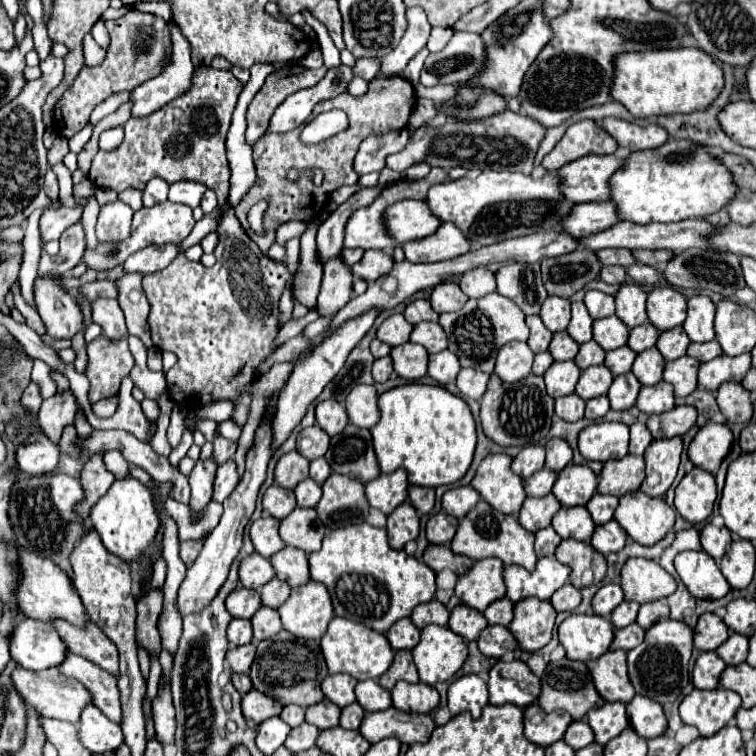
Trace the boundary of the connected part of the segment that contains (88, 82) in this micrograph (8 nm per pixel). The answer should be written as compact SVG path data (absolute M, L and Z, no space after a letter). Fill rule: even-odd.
M130 9L124 17L104 21L104 25L110 33L106 59L96 67L82 65L74 83L64 91L64 95L56 103L54 131L66 139L74 137L78 131L86 127L86 123L90 121L90 113L96 105L100 105L114 93L132 91L136 85L160 75L160 71L168 67L168 63L172 61L170 29L162 17Z

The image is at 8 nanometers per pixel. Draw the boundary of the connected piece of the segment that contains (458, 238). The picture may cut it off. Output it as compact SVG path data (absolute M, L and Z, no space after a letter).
M442 223L436 235L400 245L410 263L436 263L454 259L468 251L468 239L454 223Z

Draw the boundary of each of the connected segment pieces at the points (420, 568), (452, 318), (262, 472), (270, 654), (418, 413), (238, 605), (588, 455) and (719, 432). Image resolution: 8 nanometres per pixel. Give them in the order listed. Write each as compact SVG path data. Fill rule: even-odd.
M368 523L330 531L322 541L322 549L318 553L308 555L308 563L310 563L312 581L324 583L328 587L334 613L338 617L362 623L378 633L386 633L396 621L410 617L416 605L428 603L428 599L434 599L434 593L436 593L436 583L434 583L436 573L426 563L420 563L416 557L406 555L406 551L392 549L386 539L386 529L372 527Z
M490 293L480 299L468 299L466 305L456 313L442 313L440 325L448 335L448 351L456 353L462 367L474 367L486 373L494 371L496 355L500 347L508 341L526 341L528 327L524 323L524 313L512 299L502 297L500 293Z
M266 421L256 431L256 445L254 445L254 449L248 451L246 471L244 471L240 483L232 491L232 495L224 501L224 513L222 513L222 519L220 519L218 527L204 541L202 553L198 555L194 565L188 569L186 579L182 581L182 585L178 589L176 607L178 607L180 615L192 615L192 611L202 611L216 597L216 591L220 591L220 587L224 585L224 581L228 577L228 571L230 571L230 565L232 565L234 557L238 555L238 551L242 547L242 533L244 533L246 523L250 521L250 515L254 513L254 503L256 503L258 489L266 479L266 467L268 467L268 461L272 457L270 441L272 441L272 427L270 427L270 421Z
M280 631L276 637L260 641L256 659L250 667L250 679L254 689L258 689L264 695L270 695L280 705L300 705L310 707L324 699L324 693L320 689L320 683L328 675L326 661L322 657L318 641L310 639L298 639L290 635L288 631ZM318 663L320 663L320 679L318 679Z
M406 383L402 387L394 387L382 393L378 397L378 405L380 405L382 417L370 431L372 431L372 441L374 441L374 449L376 449L376 457L382 473L392 473L404 467L408 471L408 481L420 487L452 485L466 475L476 449L476 423L470 413L470 407L462 397L452 395L440 385Z
M238 585L226 599L226 609L232 617L250 619L260 607L262 607L260 593L254 591L254 589L242 587L242 585Z
M598 421L580 431L578 449L586 461L610 461L628 455L628 425Z
M706 423L692 439L688 447L688 459L696 467L710 471L714 475L722 465L724 457L730 453L732 441L734 441L734 435L726 425Z

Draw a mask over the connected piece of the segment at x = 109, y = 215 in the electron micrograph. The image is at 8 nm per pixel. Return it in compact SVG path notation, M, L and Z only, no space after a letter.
M114 201L100 209L96 235L100 243L122 243L130 235L130 223L132 223L132 209L122 203Z

